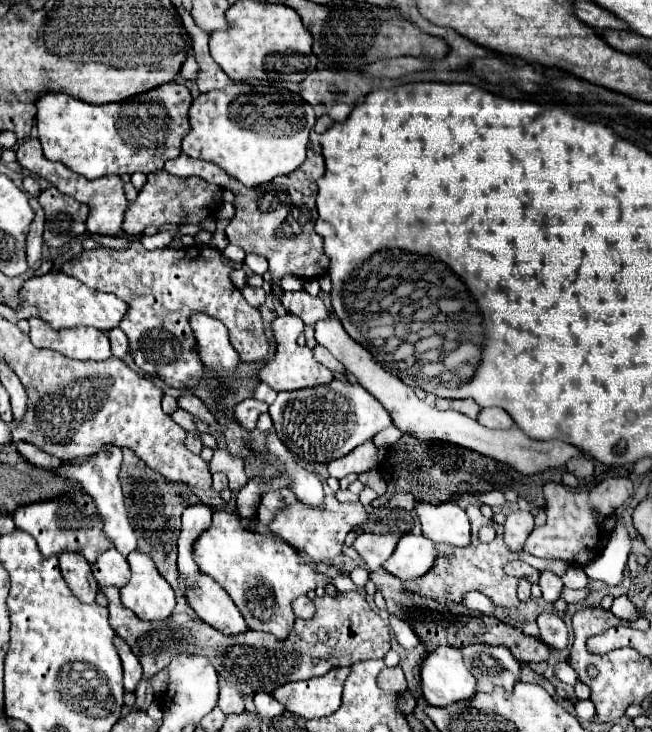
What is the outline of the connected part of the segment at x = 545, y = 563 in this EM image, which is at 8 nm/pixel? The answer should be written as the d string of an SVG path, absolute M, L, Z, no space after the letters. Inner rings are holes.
M467 505L467 515L471 521L471 543L467 547L447 547L445 543L437 543L437 557L435 563L431 567L431 571L427 571L423 577L415 579L415 581L407 581L403 583L403 589L409 593L417 593L421 597L429 597L435 599L437 603L443 605L451 605L451 603L459 603L469 591L481 591L483 595L487 595L495 605L499 607L517 607L519 599L517 599L517 579L513 579L511 575L507 575L503 571L503 563L513 560L522 560L534 568L544 571L551 570L560 577L567 571L569 563L562 560L551 560L534 557L528 553L513 553L509 551L509 547L503 543L503 527L497 525L493 519L485 519L483 513L479 511L479 505ZM483 525L493 525L497 531L495 541L491 543L481 543L477 537L479 527Z

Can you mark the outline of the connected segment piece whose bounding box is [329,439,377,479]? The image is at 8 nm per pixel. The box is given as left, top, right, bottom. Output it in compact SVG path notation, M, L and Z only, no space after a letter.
M369 439L363 443L363 447L355 447L351 455L345 455L343 459L329 463L329 475L335 479L341 479L349 473L365 473L377 467L377 447Z

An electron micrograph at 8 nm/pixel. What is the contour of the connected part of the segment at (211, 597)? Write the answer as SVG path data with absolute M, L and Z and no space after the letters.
M201 573L197 581L189 585L185 599L201 621L223 631L225 635L237 635L247 631L245 619L241 617L227 591L209 575Z

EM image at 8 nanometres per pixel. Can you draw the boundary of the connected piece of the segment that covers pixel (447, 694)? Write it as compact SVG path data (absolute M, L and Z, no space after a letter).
M437 647L423 657L421 691L427 703L435 707L447 707L477 693L475 677L465 667L457 647Z

